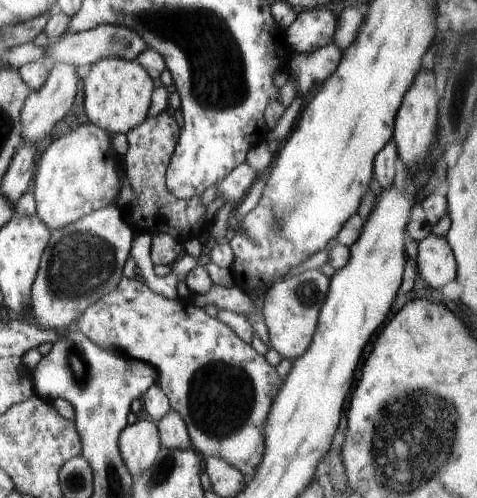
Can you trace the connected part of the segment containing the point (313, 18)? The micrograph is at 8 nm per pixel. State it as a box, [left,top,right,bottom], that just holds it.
[286,8,337,53]

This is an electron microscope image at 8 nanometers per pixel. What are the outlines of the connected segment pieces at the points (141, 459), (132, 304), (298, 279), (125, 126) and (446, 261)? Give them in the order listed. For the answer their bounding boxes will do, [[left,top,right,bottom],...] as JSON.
[[118,420,160,478],[75,276,284,482],[262,269,330,361],[84,58,154,136],[416,233,456,288]]

